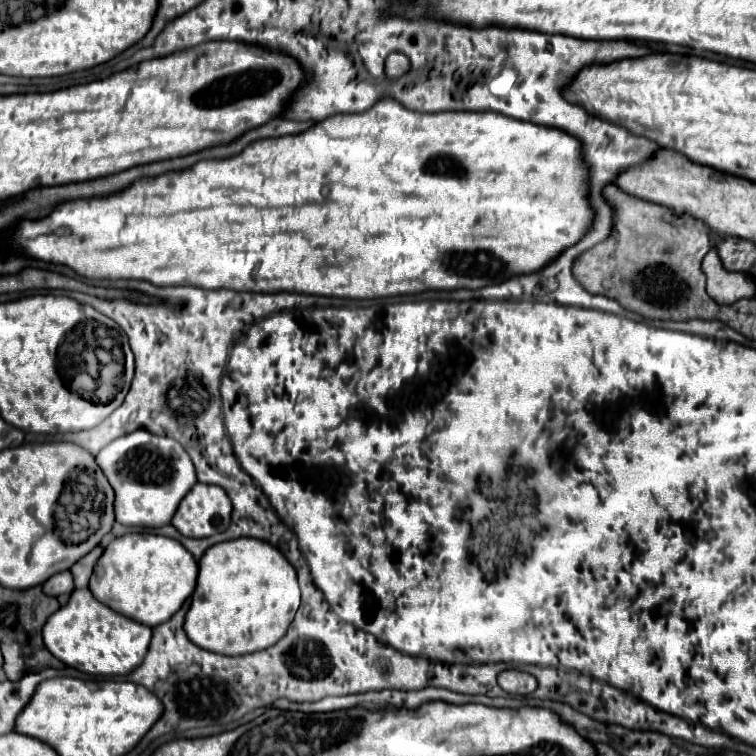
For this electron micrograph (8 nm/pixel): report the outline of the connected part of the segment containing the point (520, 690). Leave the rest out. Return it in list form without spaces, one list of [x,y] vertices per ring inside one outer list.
[[[515,669],[499,673],[497,683],[505,693],[511,693],[511,695],[531,695],[537,689],[537,681],[533,675],[515,671]]]

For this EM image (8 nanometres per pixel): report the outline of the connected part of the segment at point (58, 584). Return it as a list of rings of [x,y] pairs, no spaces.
[[[63,571],[59,575],[53,575],[51,579],[47,579],[47,583],[43,583],[43,591],[47,591],[47,595],[61,595],[61,593],[71,593],[73,587],[73,575],[71,571]]]

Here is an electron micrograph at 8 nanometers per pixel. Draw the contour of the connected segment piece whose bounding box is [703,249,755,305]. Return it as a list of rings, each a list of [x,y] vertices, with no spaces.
[[[711,249],[709,255],[703,259],[703,271],[707,275],[707,293],[717,303],[727,305],[727,303],[735,303],[743,297],[755,297],[753,279],[725,273],[715,249]]]

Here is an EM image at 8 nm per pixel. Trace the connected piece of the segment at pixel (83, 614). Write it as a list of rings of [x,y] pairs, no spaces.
[[[87,587],[75,589],[69,597],[69,603],[57,609],[43,627],[45,647],[65,665],[89,675],[127,675],[143,663],[149,641],[151,627],[99,603]]]

